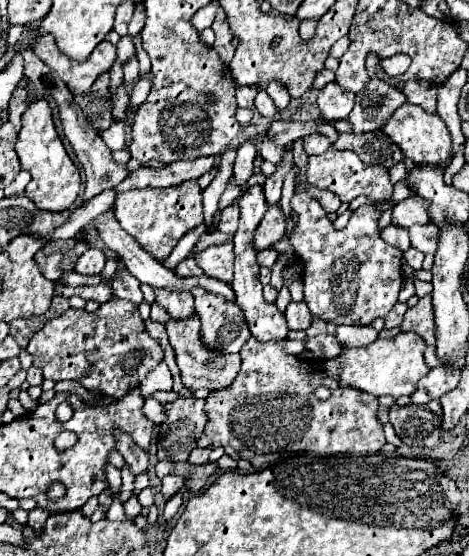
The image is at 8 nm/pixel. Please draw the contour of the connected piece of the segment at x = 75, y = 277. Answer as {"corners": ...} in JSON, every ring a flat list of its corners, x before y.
{"corners":[[120,267,116,269,116,273,112,275,112,279,104,279,102,275,94,275,94,277,86,277,86,275,80,275,80,273,66,273,64,277,62,277,62,281,66,283,66,285,96,285,96,283,112,283,116,277,120,275]]}

